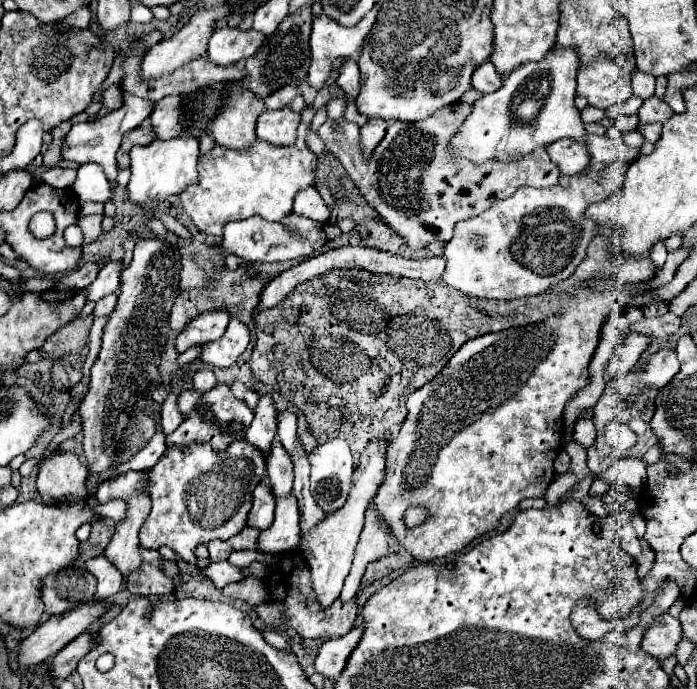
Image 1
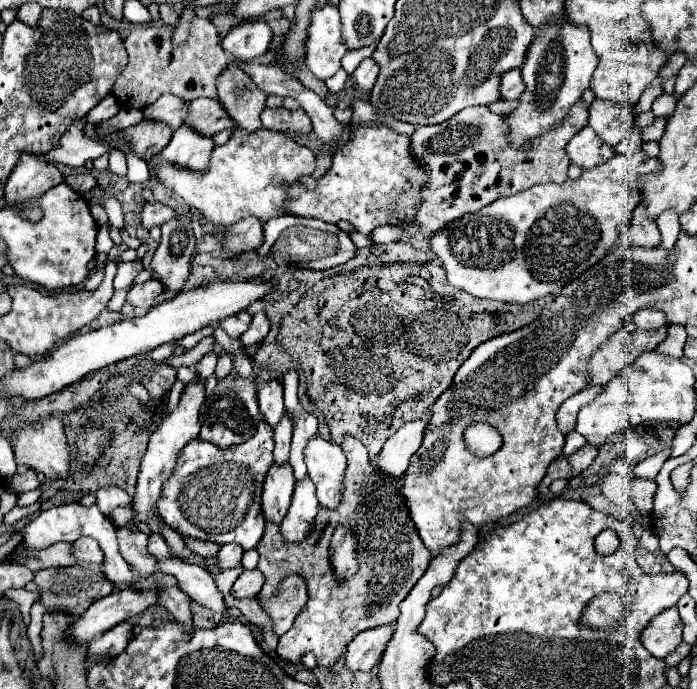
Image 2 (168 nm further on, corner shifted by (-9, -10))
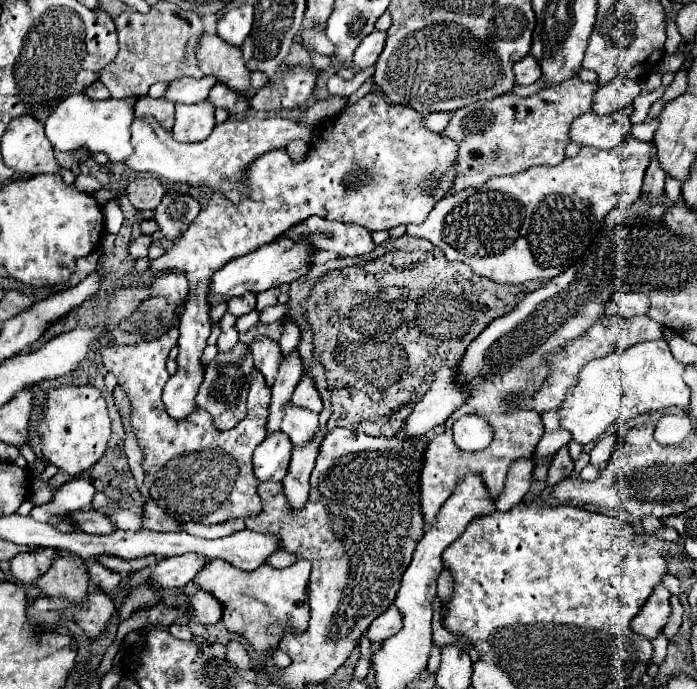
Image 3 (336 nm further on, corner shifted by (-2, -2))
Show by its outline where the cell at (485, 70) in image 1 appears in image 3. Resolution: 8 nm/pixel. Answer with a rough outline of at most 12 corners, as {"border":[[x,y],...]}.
{"border":[[528,54],[514,64],[516,84],[534,84],[540,64]]}

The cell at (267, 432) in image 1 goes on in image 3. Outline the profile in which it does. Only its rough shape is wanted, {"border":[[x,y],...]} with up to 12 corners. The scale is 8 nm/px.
{"border":[[268,336],[250,344],[254,366],[274,384],[282,358],[280,344]]}

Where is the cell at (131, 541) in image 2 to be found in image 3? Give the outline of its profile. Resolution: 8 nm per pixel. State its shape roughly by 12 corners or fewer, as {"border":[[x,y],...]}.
{"border":[[76,510],[68,520],[88,534],[112,534],[116,526],[96,510]]}

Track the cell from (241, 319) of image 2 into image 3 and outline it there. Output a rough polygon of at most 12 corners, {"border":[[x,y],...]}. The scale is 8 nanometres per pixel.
{"border":[[256,294],[228,302],[228,312],[244,316],[256,306]]}

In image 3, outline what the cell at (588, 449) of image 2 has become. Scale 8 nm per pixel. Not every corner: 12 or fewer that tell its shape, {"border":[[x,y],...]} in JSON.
{"border":[[568,448],[554,454],[548,470],[548,486],[558,484],[574,470]]}

